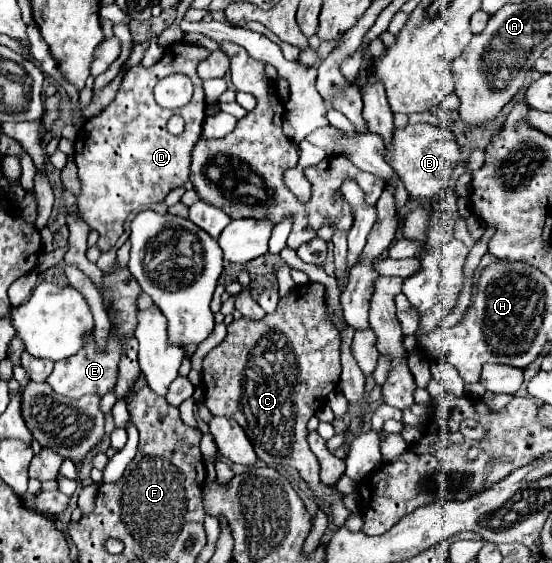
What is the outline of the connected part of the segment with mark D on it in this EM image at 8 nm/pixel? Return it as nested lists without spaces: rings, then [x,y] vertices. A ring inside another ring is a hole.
[[[177,42],[167,46],[163,58],[151,66],[133,66],[127,70],[123,84],[115,100],[99,114],[89,118],[77,134],[75,142],[75,162],[81,180],[81,194],[77,198],[81,218],[99,232],[97,246],[101,252],[115,246],[117,238],[123,234],[123,224],[127,216],[135,210],[145,210],[145,206],[163,200],[169,190],[183,186],[189,180],[189,158],[193,146],[201,138],[201,126],[205,120],[205,94],[201,78],[197,78],[197,64],[205,60],[211,52],[199,44]],[[183,72],[195,84],[195,94],[187,106],[177,110],[161,108],[153,98],[153,88],[159,78]],[[173,114],[181,114],[185,120],[185,130],[179,136],[167,132],[167,120]]]

